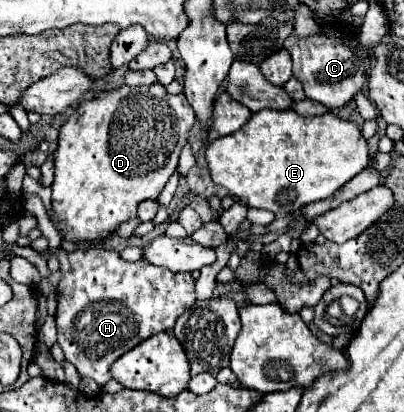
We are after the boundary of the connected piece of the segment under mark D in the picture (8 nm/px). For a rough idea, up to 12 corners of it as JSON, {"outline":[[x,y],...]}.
{"outline":[[162,83],[78,103],[54,153],[66,241],[158,199],[194,125]]}

